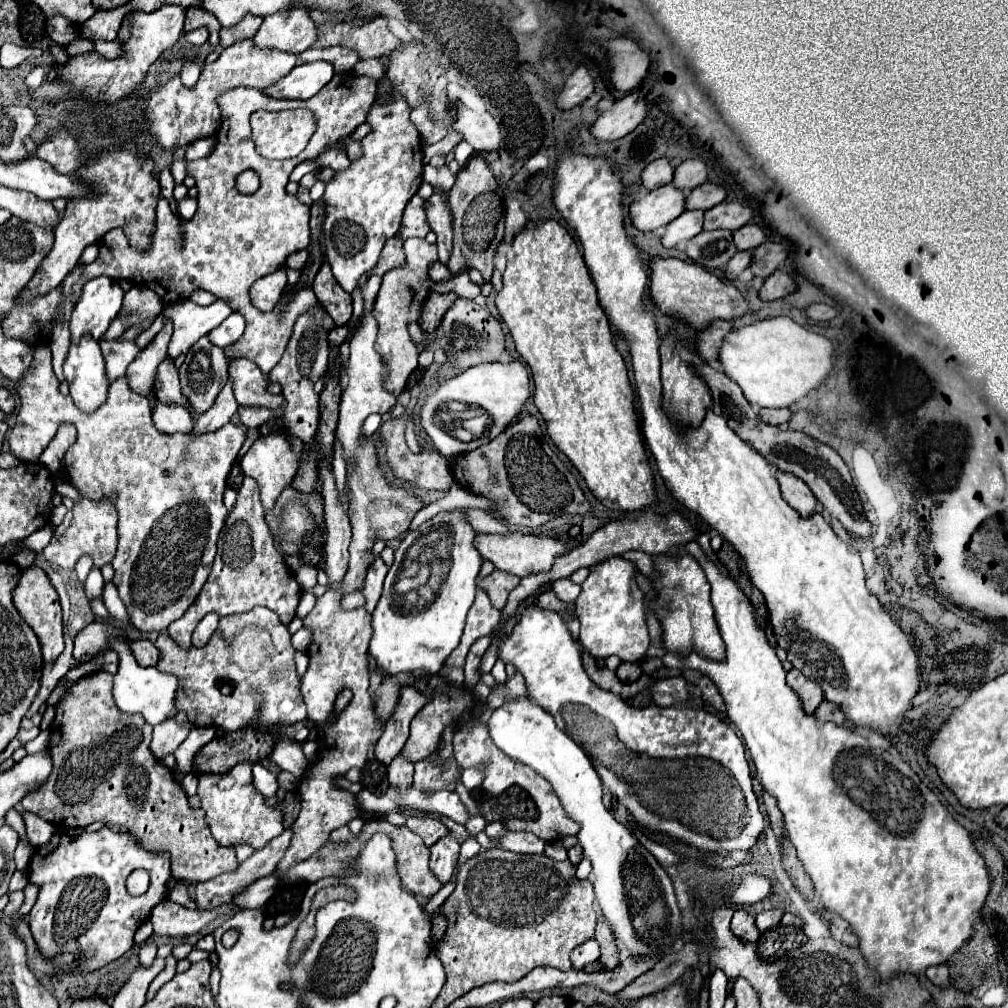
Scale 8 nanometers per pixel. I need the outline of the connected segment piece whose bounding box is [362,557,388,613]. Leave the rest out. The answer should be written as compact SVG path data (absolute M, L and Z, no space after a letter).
M376 557L374 565L367 572L364 589L362 590L364 597L366 597L366 605L364 607L366 607L368 613L374 613L374 609L378 605L378 599L382 595L382 585L384 585L386 573L388 573L386 563L380 557Z

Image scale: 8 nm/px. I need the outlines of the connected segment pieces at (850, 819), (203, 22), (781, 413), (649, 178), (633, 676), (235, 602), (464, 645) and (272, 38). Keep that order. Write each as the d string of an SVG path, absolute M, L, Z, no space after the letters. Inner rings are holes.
M692 541L692 543L686 543L682 547L676 549L678 557L682 555L692 555L698 559L698 563L704 567L704 573L712 585L712 601L714 601L714 613L716 613L716 625L720 629L720 635L722 635L722 641L726 645L726 657L722 661L716 661L716 659L706 659L702 655L698 655L698 651L692 651L686 659L677 658L673 653L666 653L662 660L664 666L670 669L693 669L700 671L702 675L710 677L714 681L714 685L718 687L724 703L726 703L726 715L728 719L740 729L742 737L744 737L744 743L746 743L746 749L750 751L750 757L756 765L756 771L758 771L758 777L760 777L760 783L764 787L764 791L768 791L776 803L778 803L778 809L782 811L784 815L784 825L786 825L786 833L788 833L788 839L790 843L794 845L796 853L798 853L798 859L802 861L804 865L804 871L806 875L812 879L812 885L814 885L814 893L818 895L820 903L834 911L836 915L840 915L844 921L850 923L854 935L860 939L858 943L858 949L862 951L864 959L866 959L866 967L870 967L870 971L874 971L882 981L890 981L892 977L896 975L904 975L904 973L924 973L930 965L940 965L940 963L946 963L954 951L958 951L966 941L970 941L972 933L974 933L974 917L982 911L984 903L986 903L986 897L990 893L990 873L988 873L988 867L984 863L984 857L978 853L974 841L972 841L972 835L966 827L962 827L960 823L956 823L952 819L952 815L948 813L948 809L938 801L938 797L920 781L920 777L912 771L912 767L900 759L898 755L894 755L892 751L888 749L882 749L882 747L872 747L870 741L846 727L840 727L836 723L822 723L818 721L812 713L806 713L804 711L804 705L800 701L800 697L794 693L794 689L790 689L786 685L786 671L780 663L780 659L776 657L776 651L774 647L768 643L766 639L766 631L764 627L760 625L760 617L756 613L756 607L752 605L752 601L748 599L748 595L744 595L744 591L738 587L738 583L728 575L728 573L722 573L720 571L720 561L712 561L704 551L702 547ZM912 805L926 805L926 811L924 813L914 813L914 807Z
M189 7L186 12L184 30L189 32L199 27L206 27L208 29L208 42L214 48L220 45L219 32L221 26L215 16L201 8Z
M760 409L758 415L760 415L760 419L766 421L766 423L772 423L772 425L784 425L784 423L790 421L792 411L790 411L790 409Z
M660 157L660 159L652 161L642 173L642 183L646 189L662 187L662 185L670 183L672 179L674 179L674 165L668 157Z
M622 663L618 667L618 677L622 681L636 681L640 675L642 675L642 669L638 665L634 665L634 663Z
M244 477L234 511L230 511L226 527L220 533L218 553L212 565L212 573L204 583L202 595L198 595L196 603L188 607L188 611L168 627L168 633L174 635L174 639L178 639L182 647L190 647L192 631L206 613L218 611L224 617L250 611L256 605L274 611L282 623L288 625L296 616L300 595L302 589L294 573L284 563L284 555L278 553L270 529L264 523L264 507L260 501L258 483L252 477Z
M478 587L476 589L476 601L474 601L474 605L468 611L462 643L458 645L458 651L454 651L454 655L450 655L450 659L446 663L462 667L464 665L464 657L466 657L470 645L478 637L490 635L490 631L494 631L494 627L500 623L500 617L502 617L502 613L490 605L488 593Z
M294 7L264 17L252 41L258 49L276 49L300 55L314 45L316 25L312 23L308 11L304 11L302 7Z

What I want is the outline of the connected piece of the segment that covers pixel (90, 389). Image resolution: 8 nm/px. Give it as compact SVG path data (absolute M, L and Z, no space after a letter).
M84 333L78 343L70 343L64 361L64 377L70 385L70 397L84 411L94 411L108 391L104 359L100 345L90 333Z

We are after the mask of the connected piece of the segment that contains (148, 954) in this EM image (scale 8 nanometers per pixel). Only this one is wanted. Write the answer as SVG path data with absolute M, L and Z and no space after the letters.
M142 945L140 947L140 965L150 967L156 957L156 945Z

